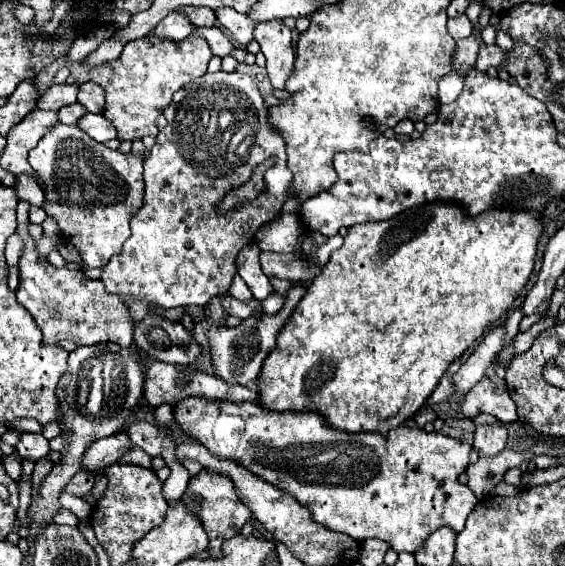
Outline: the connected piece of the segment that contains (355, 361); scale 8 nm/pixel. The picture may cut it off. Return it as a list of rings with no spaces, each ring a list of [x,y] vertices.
[[[430,202],[406,210],[386,222],[364,222],[352,226],[344,236],[344,244],[332,252],[326,266],[320,268],[320,274],[314,276],[310,286],[306,288],[304,298],[298,302],[294,314],[288,324],[278,334],[278,346],[264,360],[260,372],[260,406],[266,410],[294,410],[294,412],[316,412],[322,414],[330,424],[346,432],[380,432],[402,424],[406,418],[412,418],[420,406],[428,400],[428,396],[438,386],[440,378],[448,370],[448,366],[460,358],[468,348],[472,348],[478,338],[488,330],[490,324],[502,320],[502,316],[512,308],[514,300],[526,286],[532,270],[534,258],[538,250],[538,240],[542,234],[542,214],[534,210],[510,210],[510,208],[492,208],[478,216],[470,216],[460,204],[454,202]]]

